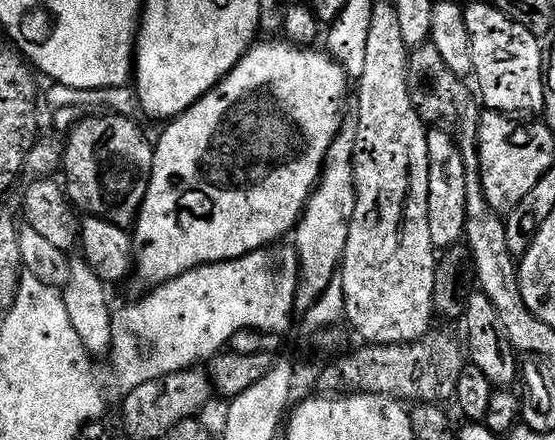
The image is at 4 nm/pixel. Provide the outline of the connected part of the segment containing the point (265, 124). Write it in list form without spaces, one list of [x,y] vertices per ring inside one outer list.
[[[285,39],[266,41],[263,45],[261,43],[251,45],[250,50],[240,59],[240,63],[236,63],[232,72],[215,89],[208,91],[208,95],[201,97],[193,107],[173,118],[163,128],[167,129],[154,145],[154,166],[152,179],[148,183],[148,195],[138,212],[138,220],[132,226],[132,236],[137,246],[136,277],[138,273],[140,280],[147,281],[147,286],[160,286],[166,281],[184,275],[190,269],[195,269],[198,265],[215,265],[218,261],[234,261],[237,257],[265,250],[273,241],[280,240],[286,232],[289,234],[297,226],[298,220],[306,210],[306,204],[314,194],[315,187],[318,186],[318,180],[322,178],[326,156],[336,139],[338,130],[344,124],[342,108],[346,105],[347,73],[329,52],[317,53],[316,50],[317,48],[314,47],[299,47]]]

